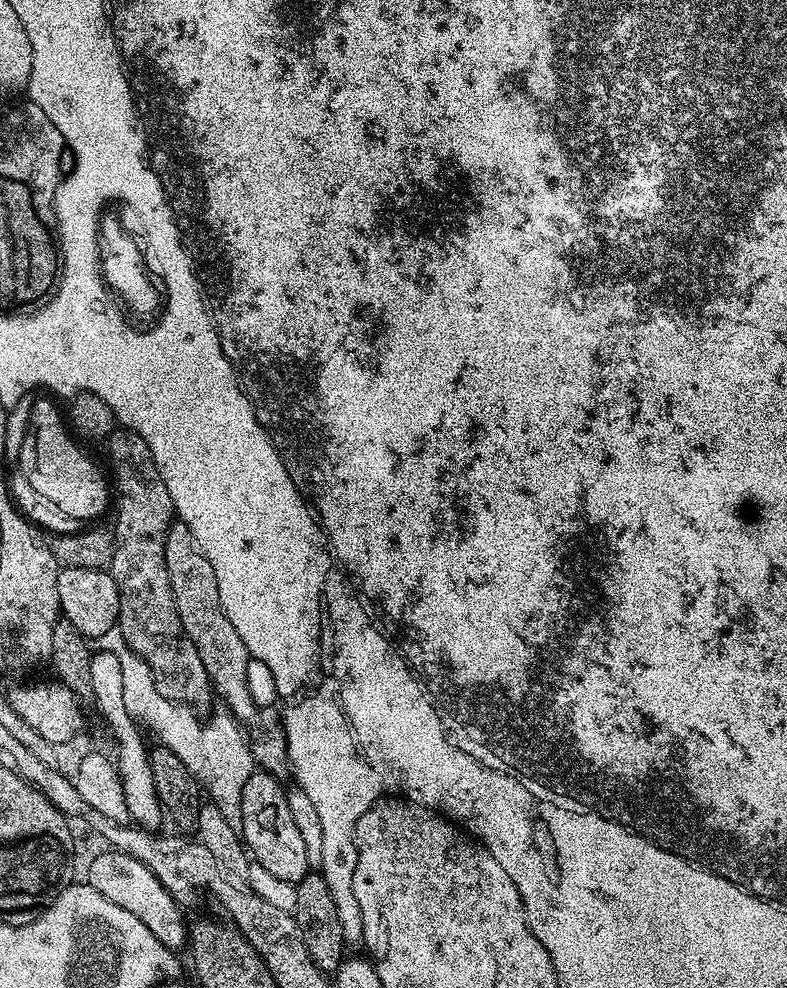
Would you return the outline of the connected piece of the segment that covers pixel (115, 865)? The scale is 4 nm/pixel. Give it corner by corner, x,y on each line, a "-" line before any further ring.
103,849
104,852
96,855
88,866
85,876
86,882
92,889
98,890
104,898
109,898
116,906
130,911
141,922
149,927
164,948
179,951
180,947
188,942
188,922
184,916
179,901
175,900
171,894
161,884
161,880
156,878
153,871
136,858
131,858
128,854
122,854
116,849

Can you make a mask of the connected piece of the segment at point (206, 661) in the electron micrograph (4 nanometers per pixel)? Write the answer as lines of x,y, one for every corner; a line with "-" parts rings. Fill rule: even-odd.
173,522
169,526
164,553
178,618
182,622
184,632
192,639
198,650
202,666
206,666
206,674
212,681
215,695
219,699
221,696
224,699
223,707
231,712
241,725
250,729
250,751
253,761
274,777
284,778
284,775
287,777
290,765
288,739
284,737
283,723
278,722
277,713
275,716
272,712
260,712
255,698
248,696
248,664
250,665
248,648
242,642
242,638
238,638
234,622
230,622
230,618
226,618
222,610
222,602
218,598
218,578
214,578
214,566
210,566
210,558
202,554
198,538
194,538
190,526
183,522

